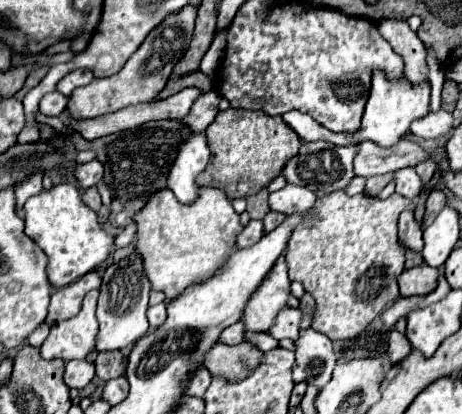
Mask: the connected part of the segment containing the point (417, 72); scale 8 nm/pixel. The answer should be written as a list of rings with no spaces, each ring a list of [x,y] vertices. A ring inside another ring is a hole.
[[[383,19],[379,21],[379,33],[391,43],[393,51],[399,53],[405,61],[405,79],[413,85],[419,85],[429,79],[429,65],[427,65],[427,49],[425,43],[417,37],[415,31],[409,29],[405,21]]]

